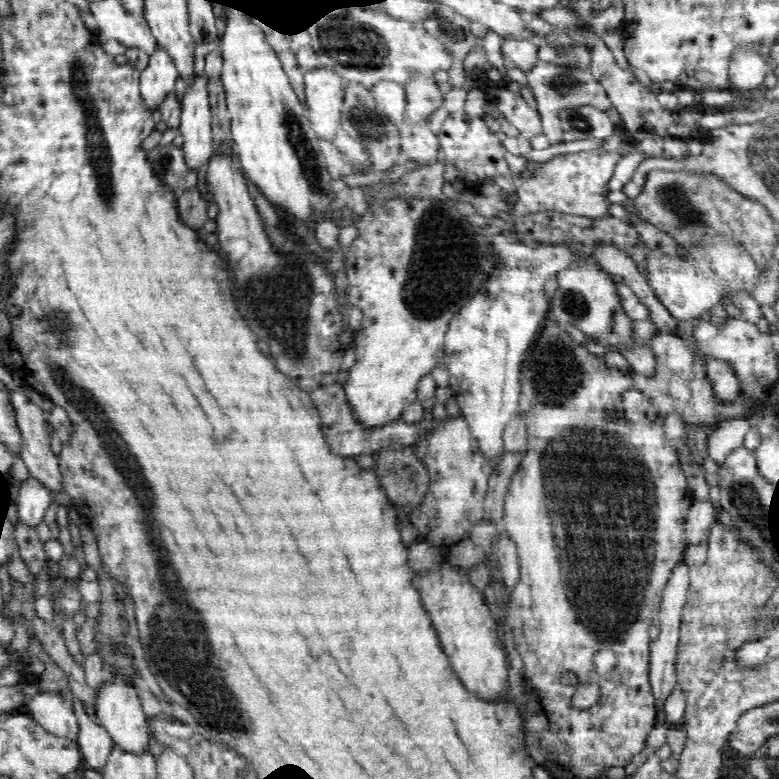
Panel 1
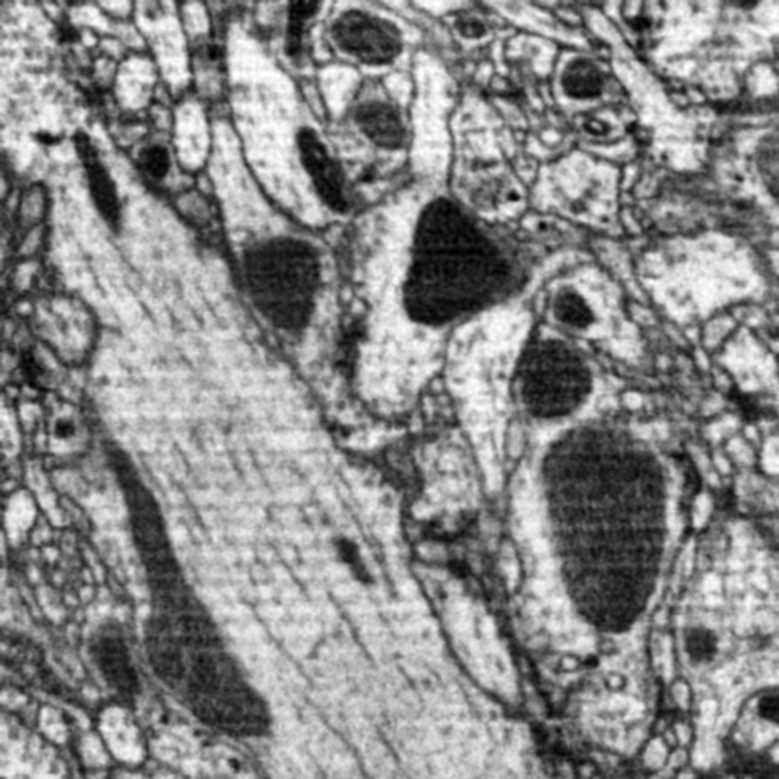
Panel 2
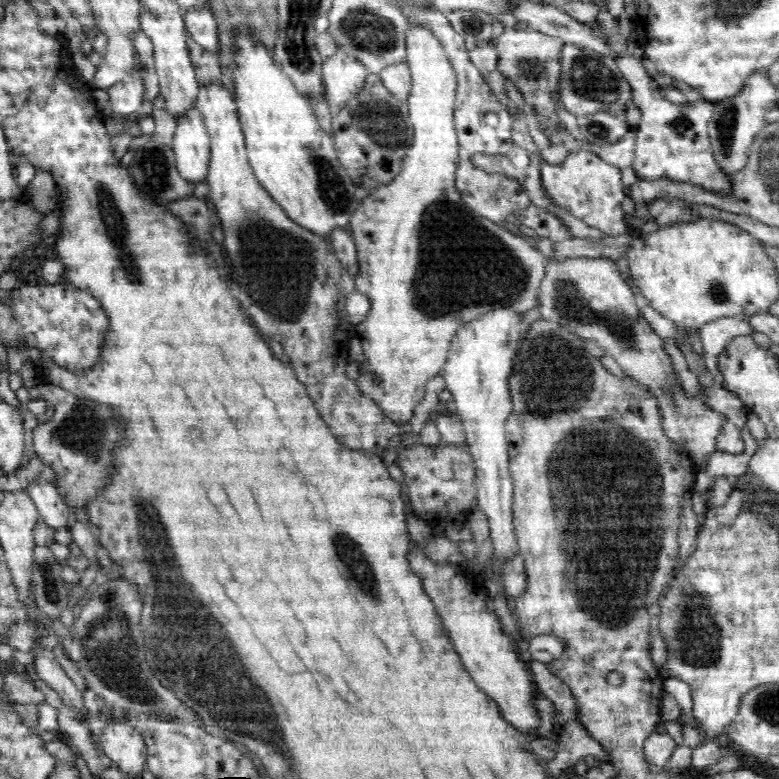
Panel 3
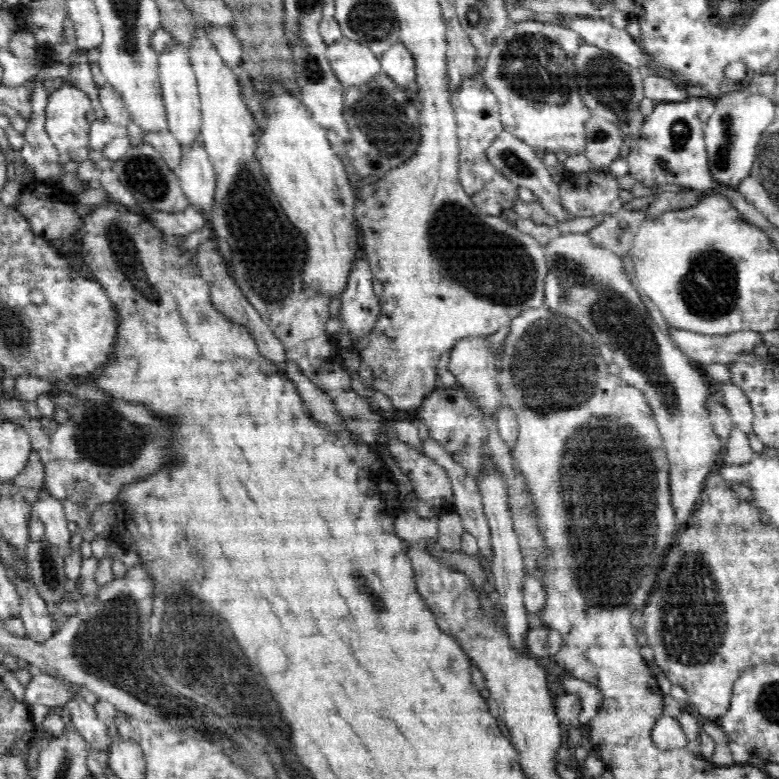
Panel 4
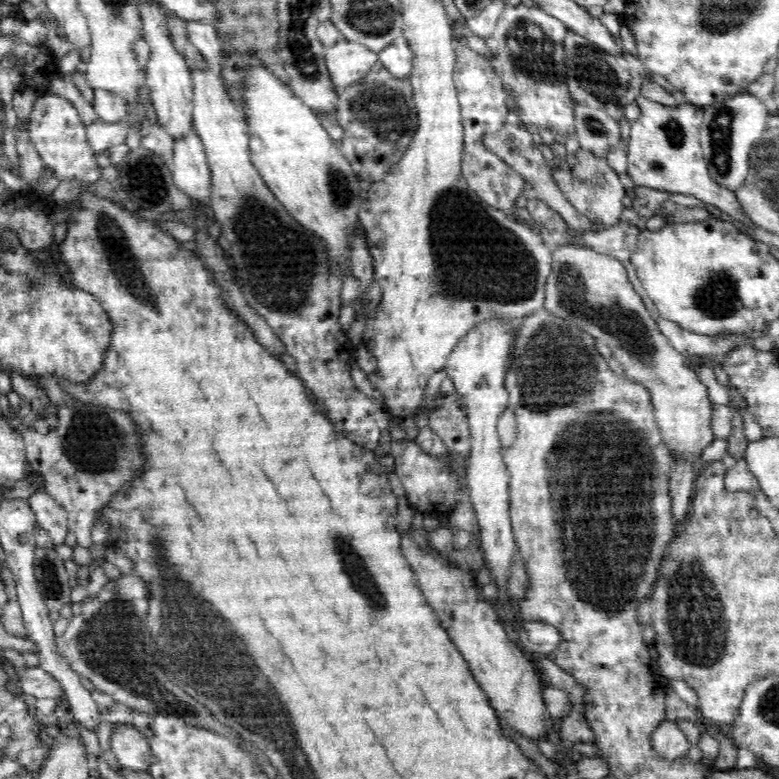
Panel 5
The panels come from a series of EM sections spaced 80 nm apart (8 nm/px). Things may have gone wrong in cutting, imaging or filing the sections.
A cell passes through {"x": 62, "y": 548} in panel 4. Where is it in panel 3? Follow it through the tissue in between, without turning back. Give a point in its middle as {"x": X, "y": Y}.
{"x": 51, "y": 508}

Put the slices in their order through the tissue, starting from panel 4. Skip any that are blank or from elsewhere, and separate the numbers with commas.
4, 5, 3, 2, 1

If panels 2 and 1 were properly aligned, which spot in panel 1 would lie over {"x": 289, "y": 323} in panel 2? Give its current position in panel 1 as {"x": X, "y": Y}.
{"x": 283, "y": 334}

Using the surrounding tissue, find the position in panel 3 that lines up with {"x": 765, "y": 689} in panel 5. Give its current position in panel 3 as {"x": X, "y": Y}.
{"x": 759, "y": 688}

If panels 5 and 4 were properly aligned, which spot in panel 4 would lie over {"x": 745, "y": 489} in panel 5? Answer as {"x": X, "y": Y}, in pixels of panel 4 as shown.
{"x": 751, "y": 503}

